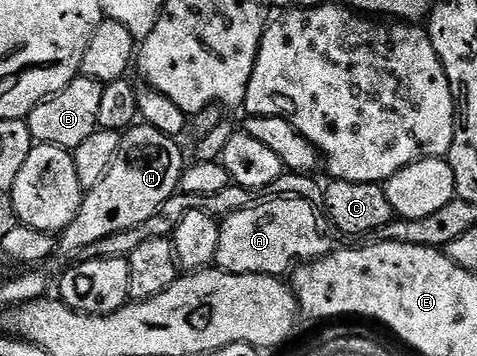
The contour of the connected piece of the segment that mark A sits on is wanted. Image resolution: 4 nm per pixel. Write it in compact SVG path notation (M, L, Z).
M274 197L261 202L220 221L215 264L225 273L257 273L283 278L297 263L316 261L330 252L330 245L320 230L317 206L297 197Z

